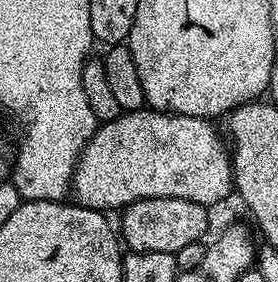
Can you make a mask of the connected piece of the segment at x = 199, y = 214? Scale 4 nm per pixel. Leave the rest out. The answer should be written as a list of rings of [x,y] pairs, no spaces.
[[[155,197],[154,199],[138,199],[124,206],[119,214],[118,233],[123,244],[134,253],[177,253],[189,243],[204,241],[204,232],[208,229],[209,210],[198,203],[190,203],[190,199],[177,197]]]

